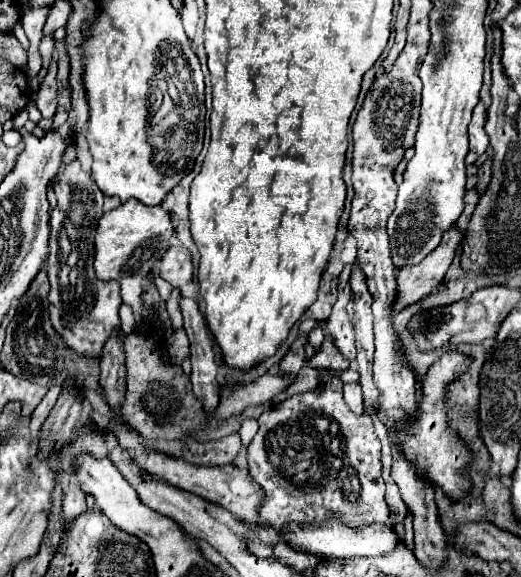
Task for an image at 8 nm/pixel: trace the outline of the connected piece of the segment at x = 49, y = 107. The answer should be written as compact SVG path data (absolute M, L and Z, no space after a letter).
M53 53L53 65L49 67L49 71L47 71L47 75L41 83L39 95L33 97L33 101L39 107L43 117L53 117L55 111L57 111L57 101L55 101L55 97L57 97L57 79L55 79L55 75L57 75L57 53Z

